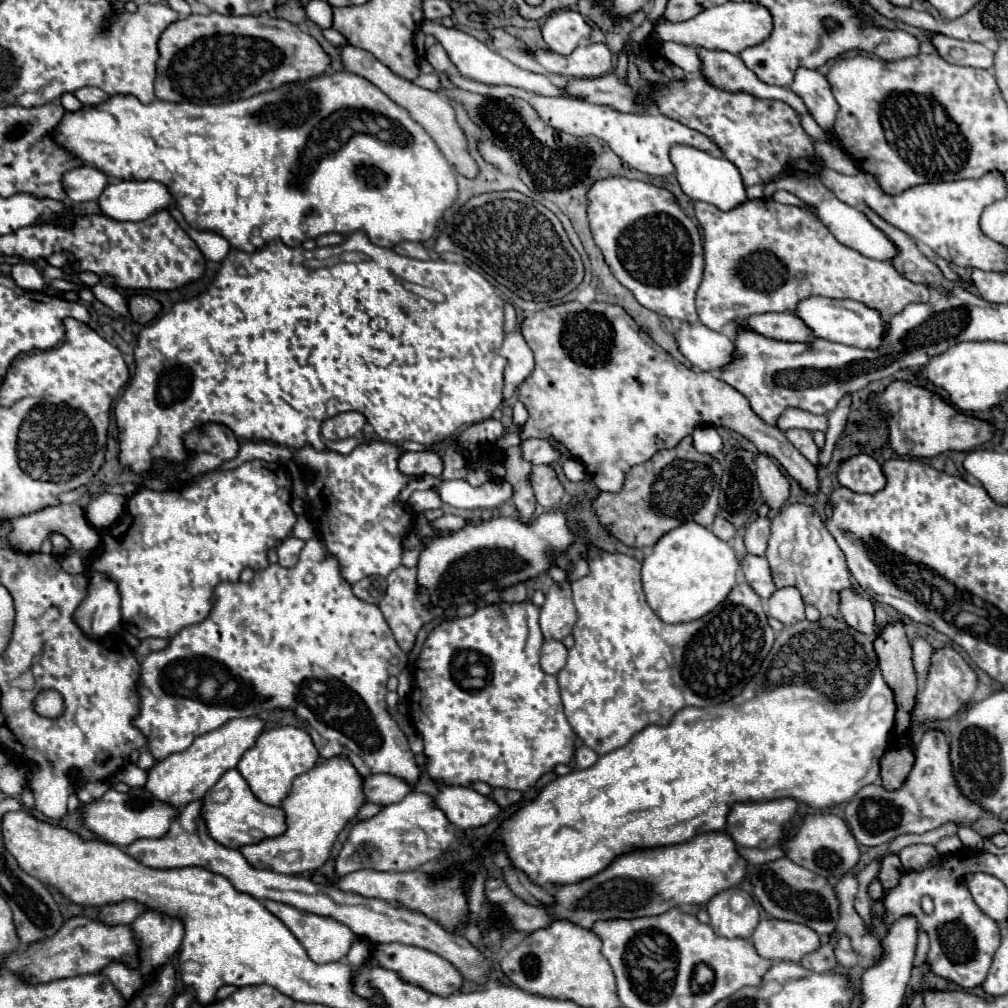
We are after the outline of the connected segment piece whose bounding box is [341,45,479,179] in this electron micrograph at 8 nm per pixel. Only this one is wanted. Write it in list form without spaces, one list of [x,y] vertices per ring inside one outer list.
[[[347,45],[347,47],[341,47],[341,53],[343,53],[343,65],[349,73],[355,73],[355,75],[361,75],[365,79],[369,79],[373,85],[377,85],[385,95],[389,95],[397,105],[405,107],[411,117],[431,135],[431,139],[437,143],[437,147],[441,149],[441,153],[447,157],[447,161],[455,167],[455,171],[467,179],[475,179],[477,173],[479,173],[479,165],[475,163],[475,159],[471,157],[469,149],[467,149],[467,137],[463,133],[463,129],[459,127],[457,119],[455,119],[455,109],[451,107],[451,103],[435,93],[435,91],[429,91],[429,89],[423,89],[423,87],[417,87],[413,85],[411,81],[395,75],[389,67],[385,67],[381,61],[377,61],[369,51],[363,51],[363,49],[357,49],[353,45]]]

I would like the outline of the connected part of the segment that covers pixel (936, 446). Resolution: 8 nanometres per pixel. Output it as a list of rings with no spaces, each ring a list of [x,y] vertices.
[[[893,381],[885,393],[875,395],[873,405],[881,411],[889,413],[889,429],[891,429],[891,447],[899,455],[911,457],[935,457],[943,451],[971,451],[981,443],[989,441],[993,435],[993,427],[985,421],[977,421],[959,413],[955,407],[947,405],[939,395],[929,389]]]

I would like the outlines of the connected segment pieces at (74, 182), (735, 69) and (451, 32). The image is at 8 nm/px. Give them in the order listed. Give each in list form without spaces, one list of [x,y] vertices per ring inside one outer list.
[[[83,165],[71,169],[63,177],[63,189],[71,201],[95,201],[103,189],[109,185],[107,173],[99,171],[93,165]]]
[[[697,49],[701,61],[701,75],[711,83],[711,87],[719,87],[729,93],[749,93],[755,99],[777,99],[789,103],[795,111],[807,113],[803,101],[789,89],[763,83],[751,69],[745,67],[739,55],[731,55],[727,51],[707,51]]]
[[[427,19],[423,21],[421,29],[423,29],[423,33],[431,33],[431,35],[437,37],[437,41],[443,45],[443,49],[449,55],[449,59],[453,61],[453,65],[457,67],[457,71],[463,77],[475,79],[475,81],[485,83],[485,85],[511,85],[511,87],[519,87],[519,89],[525,89],[525,91],[531,91],[531,93],[537,93],[537,95],[545,95],[545,97],[569,97],[567,95],[567,89],[561,87],[561,85],[557,85],[557,83],[553,83],[547,75],[533,73],[533,71],[527,71],[527,69],[517,67],[509,59],[505,59],[499,53],[491,51],[479,39],[475,39],[475,37],[471,37],[471,35],[459,31],[459,29],[447,29],[441,23],[427,21]]]

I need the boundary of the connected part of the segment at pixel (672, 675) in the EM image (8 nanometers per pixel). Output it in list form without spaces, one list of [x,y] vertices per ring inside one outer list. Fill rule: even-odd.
[[[593,549],[589,555],[589,575],[571,581],[571,589],[577,609],[575,645],[569,649],[567,665],[559,671],[557,681],[567,721],[583,743],[599,755],[627,745],[647,725],[667,725],[683,707],[707,707],[729,701],[759,671],[775,641],[761,597],[749,583],[735,585],[727,599],[705,617],[679,625],[667,625],[651,611],[641,587],[641,563],[633,557]]]

